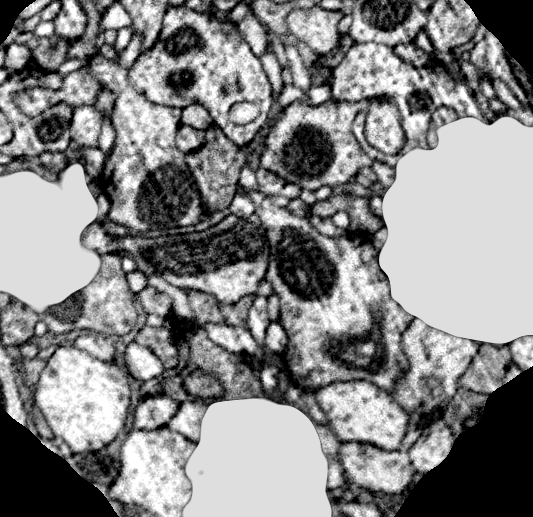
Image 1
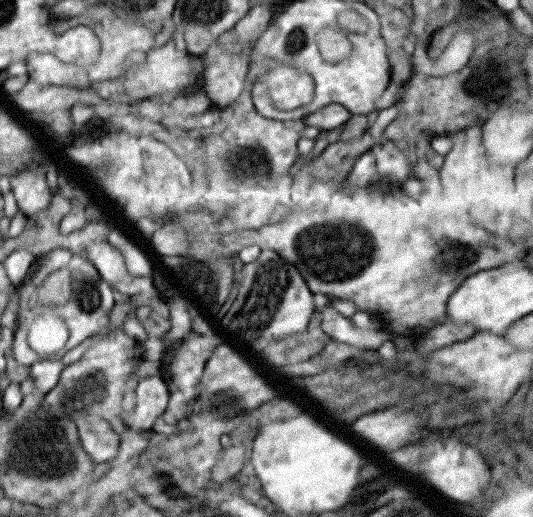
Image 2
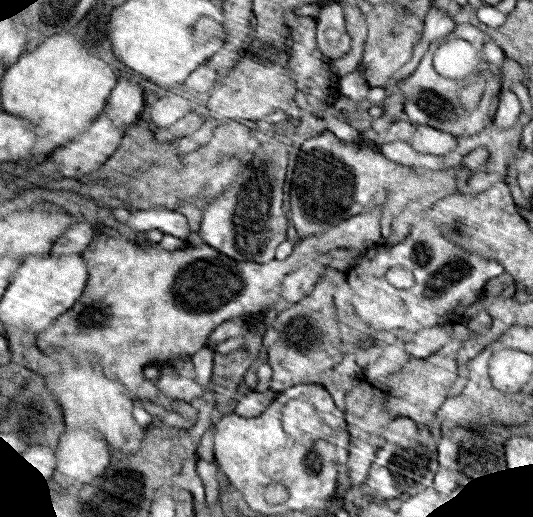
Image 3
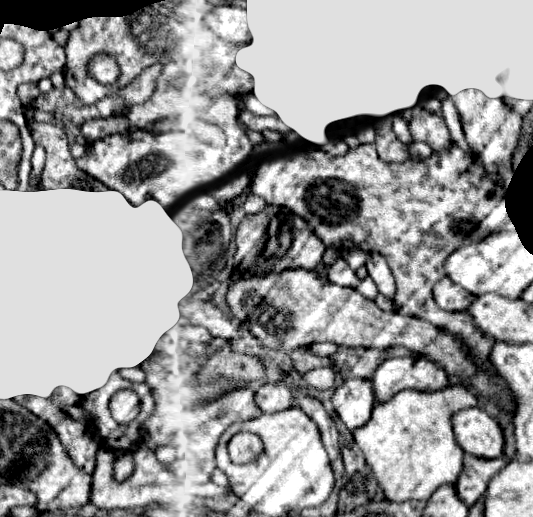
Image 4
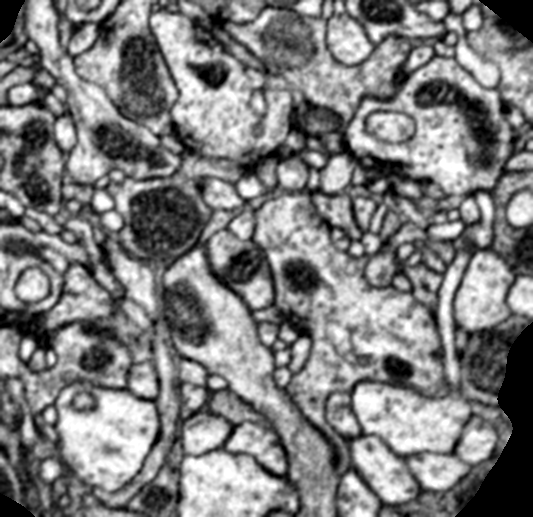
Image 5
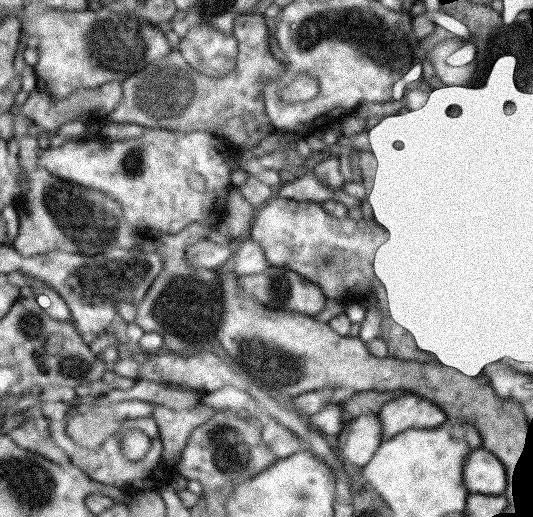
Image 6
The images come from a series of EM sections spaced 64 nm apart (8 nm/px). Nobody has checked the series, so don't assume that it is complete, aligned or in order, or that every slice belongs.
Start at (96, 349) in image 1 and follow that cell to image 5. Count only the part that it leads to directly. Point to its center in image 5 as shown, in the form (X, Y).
(141, 380)

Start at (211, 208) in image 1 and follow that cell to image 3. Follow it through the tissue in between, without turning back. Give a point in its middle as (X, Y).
(341, 259)

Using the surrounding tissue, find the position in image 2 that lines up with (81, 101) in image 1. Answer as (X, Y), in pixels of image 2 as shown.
(96, 251)

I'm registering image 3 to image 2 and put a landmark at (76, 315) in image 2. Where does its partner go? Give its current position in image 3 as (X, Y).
(435, 84)

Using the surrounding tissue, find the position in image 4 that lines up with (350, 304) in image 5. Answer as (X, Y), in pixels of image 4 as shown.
(388, 198)

